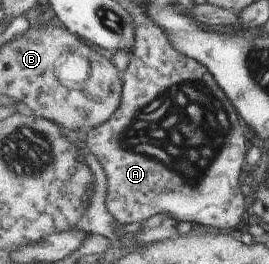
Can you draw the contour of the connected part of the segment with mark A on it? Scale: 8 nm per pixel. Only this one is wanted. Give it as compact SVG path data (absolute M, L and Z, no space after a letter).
M147 22L135 30L132 58L123 72L122 105L101 126L90 129L85 148L102 165L107 178L106 208L120 224L147 222L155 215L169 214L175 220L209 228L238 228L247 202L241 190L241 172L247 158L245 120L237 114L213 73L199 60L175 50L161 26Z

